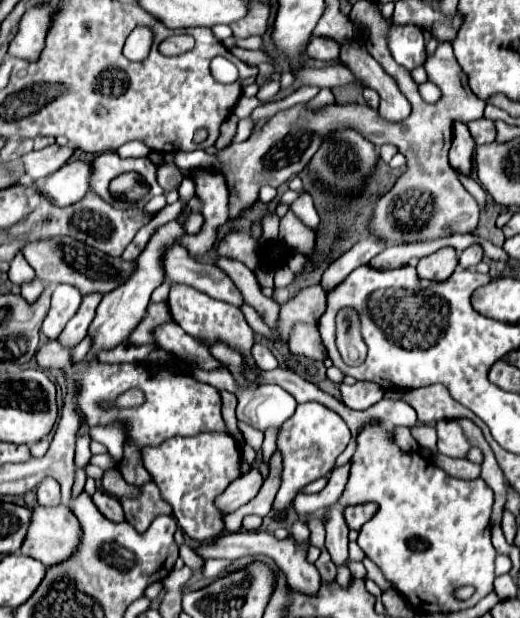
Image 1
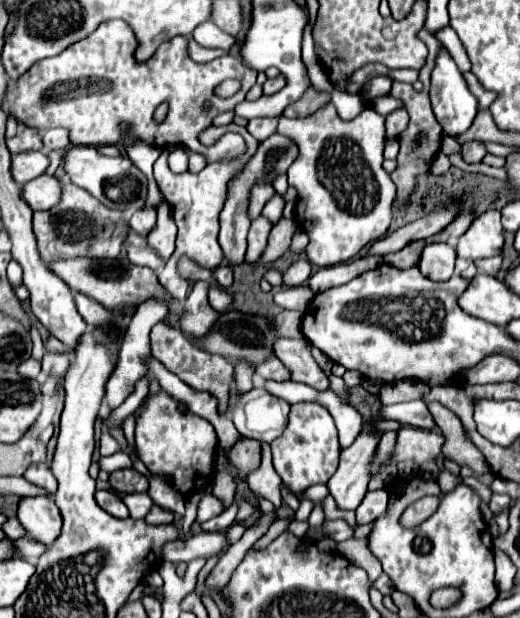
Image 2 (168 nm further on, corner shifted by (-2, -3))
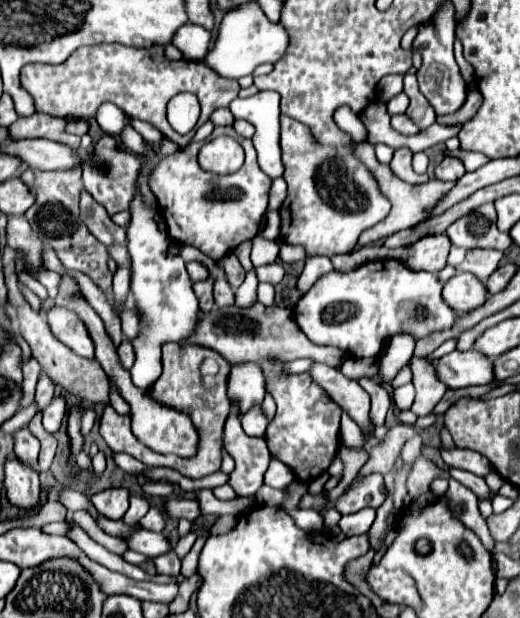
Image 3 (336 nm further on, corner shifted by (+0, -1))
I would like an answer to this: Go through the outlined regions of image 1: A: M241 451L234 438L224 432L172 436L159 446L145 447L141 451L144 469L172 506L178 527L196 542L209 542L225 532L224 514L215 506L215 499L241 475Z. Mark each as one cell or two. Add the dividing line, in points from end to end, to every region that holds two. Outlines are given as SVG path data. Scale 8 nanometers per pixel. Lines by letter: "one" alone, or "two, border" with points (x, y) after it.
A: one

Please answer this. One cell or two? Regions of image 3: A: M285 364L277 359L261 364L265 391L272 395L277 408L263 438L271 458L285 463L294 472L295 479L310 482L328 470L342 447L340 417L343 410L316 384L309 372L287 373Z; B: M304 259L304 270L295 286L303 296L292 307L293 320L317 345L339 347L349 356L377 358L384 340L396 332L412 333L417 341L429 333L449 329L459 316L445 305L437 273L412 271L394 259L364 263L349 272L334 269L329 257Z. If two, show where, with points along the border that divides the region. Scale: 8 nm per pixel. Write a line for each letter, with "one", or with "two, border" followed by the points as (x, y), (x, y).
A: one
B: two, border (333, 268), (324, 272), (304, 294)

